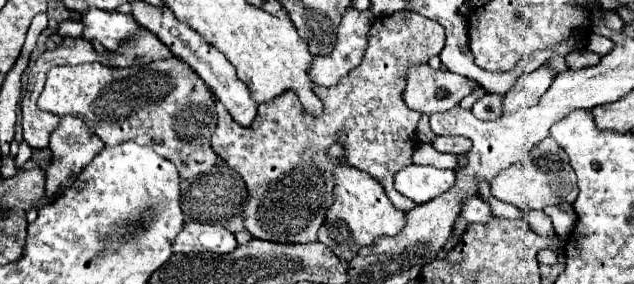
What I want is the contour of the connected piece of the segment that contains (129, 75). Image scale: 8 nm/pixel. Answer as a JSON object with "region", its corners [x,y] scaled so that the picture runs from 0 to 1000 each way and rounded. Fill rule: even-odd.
{"region":[[[287,204],[243,211],[202,239],[177,239],[158,218],[123,232],[85,232],[60,345],[60,380],[88,408],[120,408],[145,451],[167,514],[199,493],[230,507],[268,563],[287,627],[328,606],[341,570],[331,479],[344,401],[334,310]]]}

